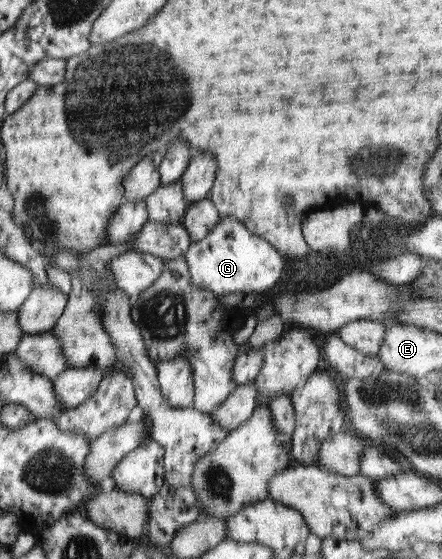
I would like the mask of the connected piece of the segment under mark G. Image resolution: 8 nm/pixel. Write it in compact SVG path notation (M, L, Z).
M221 216L219 222L199 242L191 242L184 258L188 264L189 281L215 295L243 292L247 298L278 285L286 269L288 255L276 251L271 243L253 234L238 218Z

